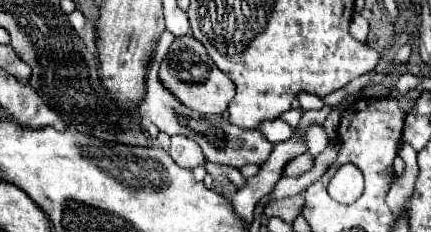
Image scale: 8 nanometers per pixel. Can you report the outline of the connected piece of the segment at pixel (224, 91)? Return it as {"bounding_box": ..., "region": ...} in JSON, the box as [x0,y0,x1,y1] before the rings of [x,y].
{"bounding_box":[159,36,235,116],"region":[[[181,36],[173,40],[169,54],[161,62],[159,78],[165,84],[165,88],[169,88],[185,106],[207,116],[223,114],[235,94],[233,80],[211,62],[205,46],[197,42],[193,36]]]}

